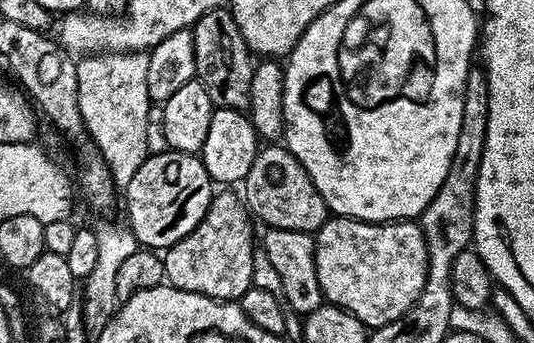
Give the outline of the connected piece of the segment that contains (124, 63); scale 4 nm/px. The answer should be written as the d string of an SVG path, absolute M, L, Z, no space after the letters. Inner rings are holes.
M146 52L92 53L84 56L77 64L77 100L80 104L86 136L94 142L98 156L108 163L131 160L134 162L147 148L146 131L153 121L151 116L153 102L145 83L145 71L149 71Z

